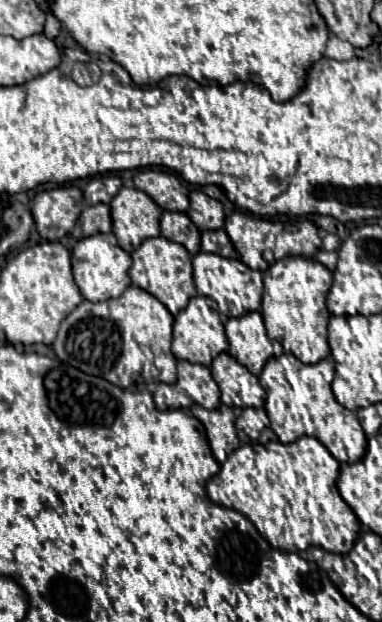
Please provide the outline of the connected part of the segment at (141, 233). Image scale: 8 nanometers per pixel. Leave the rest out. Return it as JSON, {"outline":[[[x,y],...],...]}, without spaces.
{"outline":[[[122,186],[120,192],[114,196],[114,200],[110,202],[110,210],[112,210],[112,232],[118,238],[120,248],[126,252],[136,250],[136,246],[140,246],[140,242],[144,242],[146,238],[160,234],[158,220],[162,208],[156,206],[156,202],[152,202],[152,198],[148,198],[148,194],[144,194],[142,190]]]}

